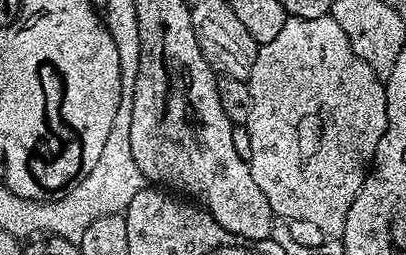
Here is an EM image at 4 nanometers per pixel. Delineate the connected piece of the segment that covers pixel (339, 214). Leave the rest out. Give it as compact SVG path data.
M328 16L317 20L288 17L285 28L281 28L280 34L275 39L269 40L269 44L260 46L257 60L253 64L253 72L246 81L249 84L249 92L253 92L253 112L249 112L249 120L245 123L251 145L249 165L253 180L257 180L257 188L261 188L261 192L265 192L265 200L269 200L272 215L279 217L280 214L283 217L280 219L290 220L292 223L304 222L305 225L327 234L323 236L342 235L345 228L345 216L349 216L349 208L353 208L353 200L357 196L357 192L361 192L363 181L368 176L369 167L377 152L377 144L381 144L381 136L385 136L387 88L384 79L378 78L373 72L373 68L369 68L369 64L365 64L365 60L361 60L361 56L357 56L357 52L353 52L353 48L349 44L349 36L345 36L341 24L337 24L337 20Z

